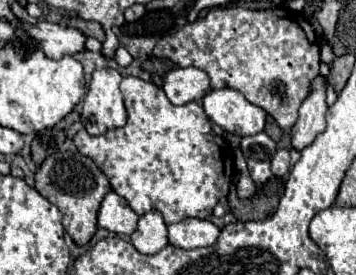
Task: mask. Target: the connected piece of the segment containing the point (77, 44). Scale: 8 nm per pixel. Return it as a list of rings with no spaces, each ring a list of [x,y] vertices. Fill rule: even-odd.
[[[40,20],[36,26],[30,26],[24,22],[24,30],[28,32],[28,36],[38,42],[46,56],[58,60],[62,56],[74,56],[78,52],[86,50],[86,36],[70,26],[58,26],[46,20]]]

